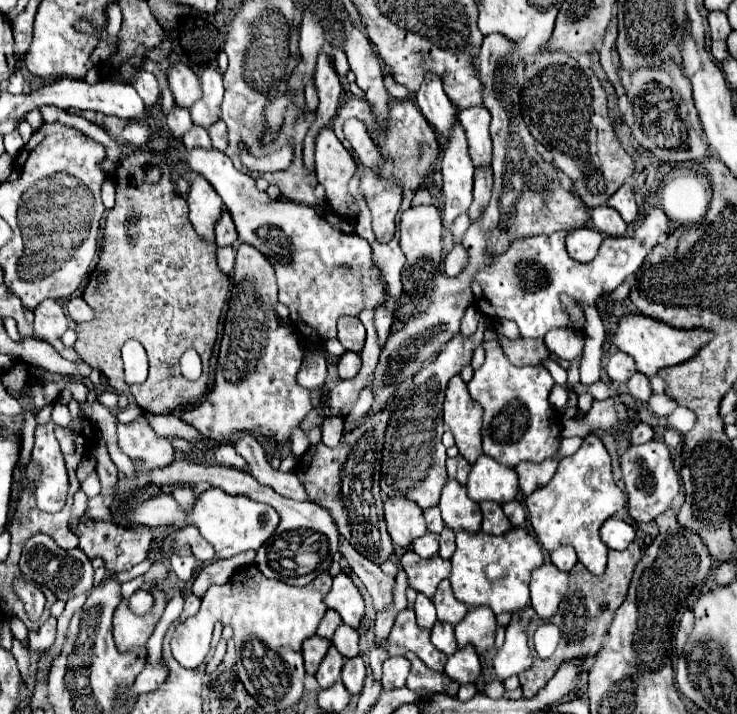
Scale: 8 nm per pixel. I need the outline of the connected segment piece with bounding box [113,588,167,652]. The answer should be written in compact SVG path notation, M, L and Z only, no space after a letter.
M155 588L153 590L153 598L155 598L155 608L149 616L135 616L133 612L129 612L127 608L127 600L123 600L113 616L113 636L119 650L125 652L137 644L145 644L149 640L149 636L155 630L155 624L159 622L163 608L167 604L165 594Z

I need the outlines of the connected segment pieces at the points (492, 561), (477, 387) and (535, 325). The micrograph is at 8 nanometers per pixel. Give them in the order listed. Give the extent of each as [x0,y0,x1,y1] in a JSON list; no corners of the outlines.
[[451,528,543,614],[467,340,561,466],[471,208,669,338]]

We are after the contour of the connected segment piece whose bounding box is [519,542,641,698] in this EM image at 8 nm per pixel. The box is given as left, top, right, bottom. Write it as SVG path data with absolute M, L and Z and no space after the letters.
M633 542L625 550L609 550L607 570L601 576L591 574L581 562L577 562L573 566L573 570L569 572L569 590L567 590L563 602L559 604L559 610L557 610L555 616L551 616L547 620L541 620L531 606L527 606L523 610L523 614L519 614L523 618L523 628L525 628L527 636L529 636L529 644L531 646L533 646L533 632L537 630L537 626L541 626L545 622L553 622L561 630L561 642L559 642L555 654L551 658L547 658L547 660L541 660L537 656L535 648L533 648L533 658L535 658L533 666L519 674L525 698L533 698L551 680L551 676L555 676L555 672L559 670L559 666L563 662L579 660L579 658L581 660L593 660L595 658L595 654L601 650L603 640L605 640L605 636L609 632L611 620L615 616L615 610L625 600L625 594L627 594L627 588L629 588L629 582L631 582L631 576L633 576L633 568L639 562L639 558L641 558L639 544Z

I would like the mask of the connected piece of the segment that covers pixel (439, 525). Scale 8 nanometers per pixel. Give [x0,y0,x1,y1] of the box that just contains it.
[423,506,445,532]

